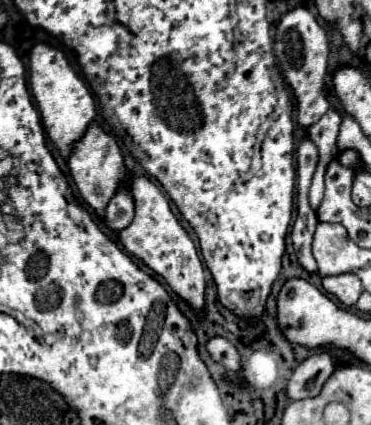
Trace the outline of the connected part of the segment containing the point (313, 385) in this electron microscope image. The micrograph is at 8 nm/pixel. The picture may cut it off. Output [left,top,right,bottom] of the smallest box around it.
[286,353,336,401]

